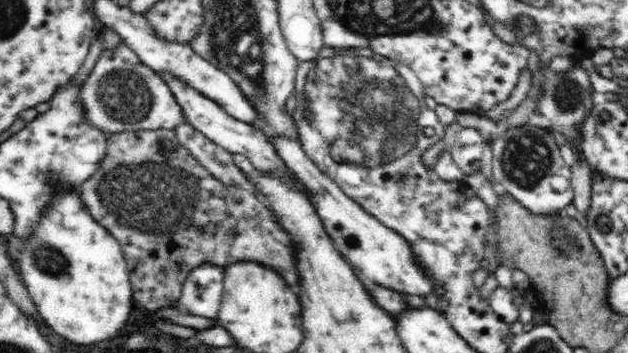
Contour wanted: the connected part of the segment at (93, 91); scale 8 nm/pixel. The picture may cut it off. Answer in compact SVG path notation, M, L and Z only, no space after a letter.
M121 41L115 49L104 49L95 63L91 74L80 85L78 100L84 111L84 120L107 134L121 133L121 131L141 131L141 129L175 129L181 123L186 123L181 106L177 104L171 88L162 77L147 67L139 56Z

